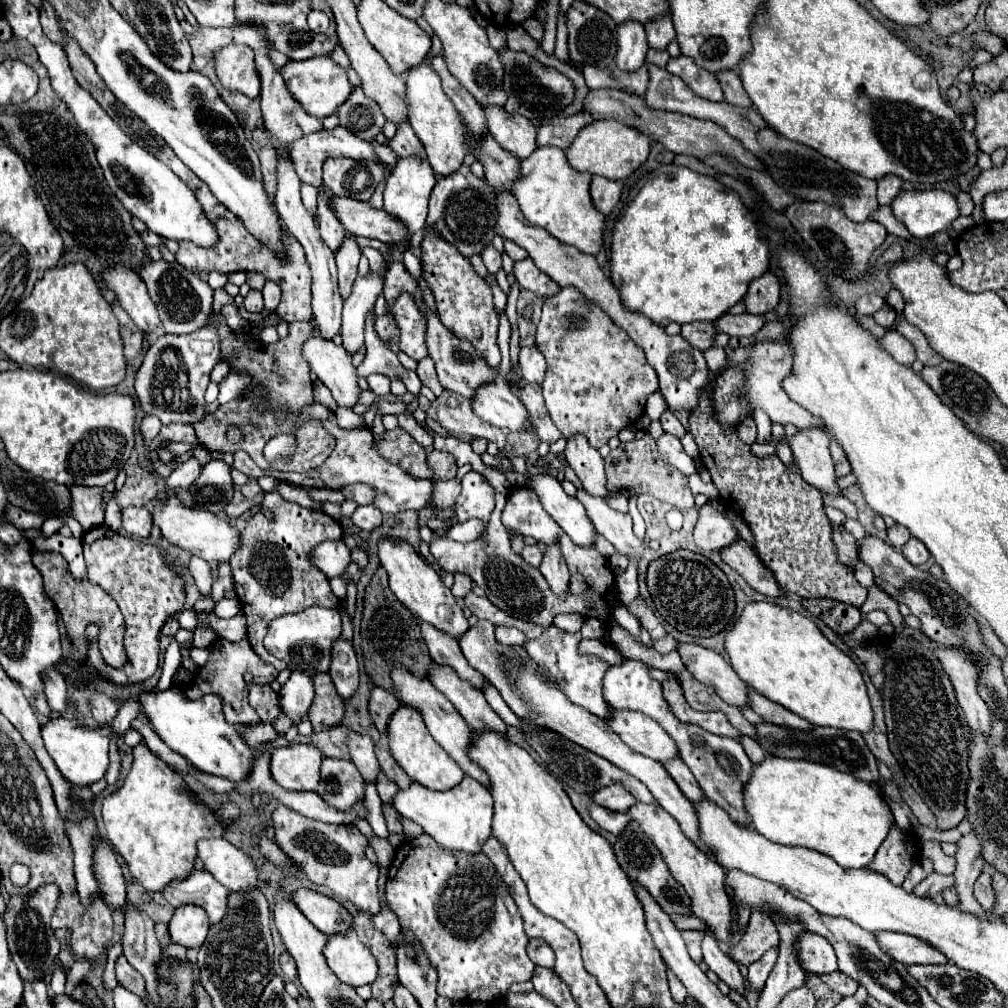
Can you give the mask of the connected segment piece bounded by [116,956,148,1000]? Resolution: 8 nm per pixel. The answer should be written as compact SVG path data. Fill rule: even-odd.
M120 956L116 960L116 978L118 978L118 984L124 986L126 990L130 990L132 994L140 996L142 1000L146 1000L146 982L142 976L138 976L138 972L128 964L126 956Z

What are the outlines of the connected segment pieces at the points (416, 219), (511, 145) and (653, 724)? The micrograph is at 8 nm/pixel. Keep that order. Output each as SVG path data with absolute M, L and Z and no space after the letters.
M400 158L394 170L390 172L390 176L386 178L384 210L398 216L406 224L410 234L416 230L422 230L426 222L426 212L428 212L428 198L434 184L436 184L436 174L428 162L418 160L418 158Z
M484 108L490 120L490 134L494 140L518 160L528 158L536 148L534 124L518 114L508 114L504 108Z
M612 708L612 716L606 722L610 722L610 728L636 752L658 762L678 758L676 742L654 718Z

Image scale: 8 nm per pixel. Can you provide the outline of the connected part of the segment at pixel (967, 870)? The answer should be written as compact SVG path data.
M970 832L958 840L958 852L956 852L956 890L960 894L960 904L964 912L974 912L976 916L986 918L986 912L978 908L978 902L972 896L972 884L984 870L984 858L982 858L982 844L976 836L976 832Z

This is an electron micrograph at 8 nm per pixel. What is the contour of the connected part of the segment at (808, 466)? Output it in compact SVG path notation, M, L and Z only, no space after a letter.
M808 428L788 440L794 460L802 472L802 478L828 496L840 496L838 476L828 450L828 436L824 430Z

